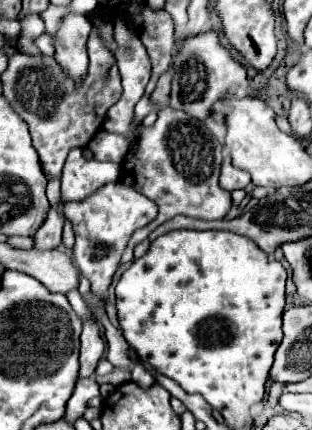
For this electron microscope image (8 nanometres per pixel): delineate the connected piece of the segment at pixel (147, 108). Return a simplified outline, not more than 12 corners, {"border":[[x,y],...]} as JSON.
{"border":[[142,96],[134,106],[134,122],[140,124],[152,112],[150,98]]}

